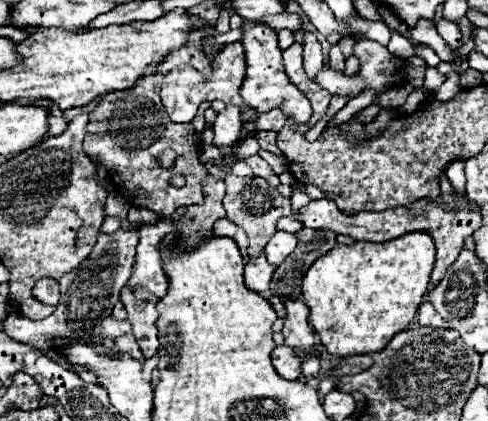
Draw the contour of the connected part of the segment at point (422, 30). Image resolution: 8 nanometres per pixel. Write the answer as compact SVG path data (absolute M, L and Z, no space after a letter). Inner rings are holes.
M418 22L416 28L410 28L410 34L416 42L422 42L426 46L430 46L442 62L456 62L458 60L458 54L456 54L456 48L450 48L442 36L436 32L434 28L434 22Z

